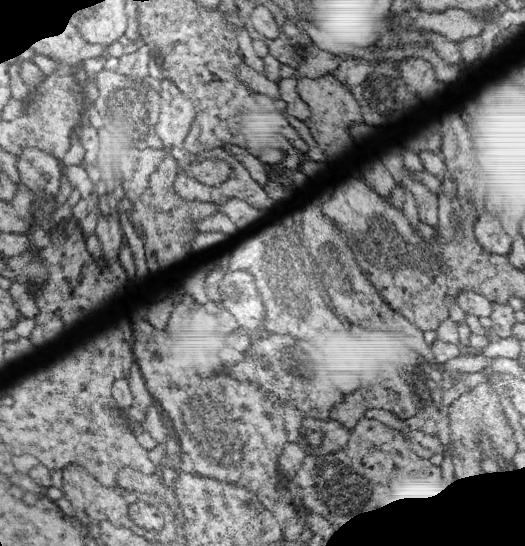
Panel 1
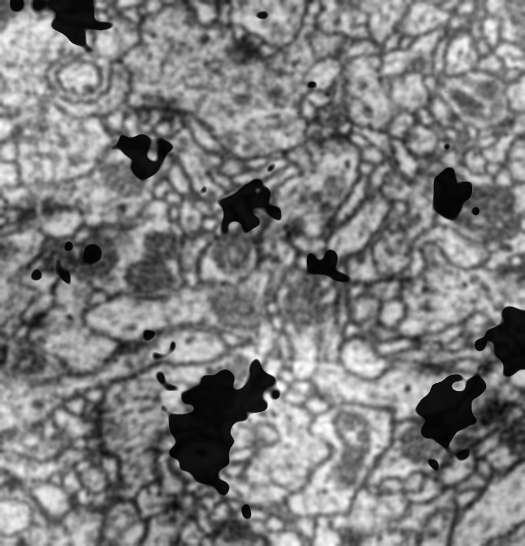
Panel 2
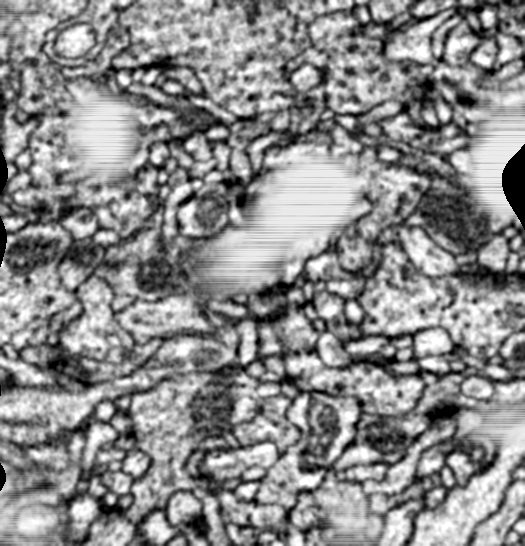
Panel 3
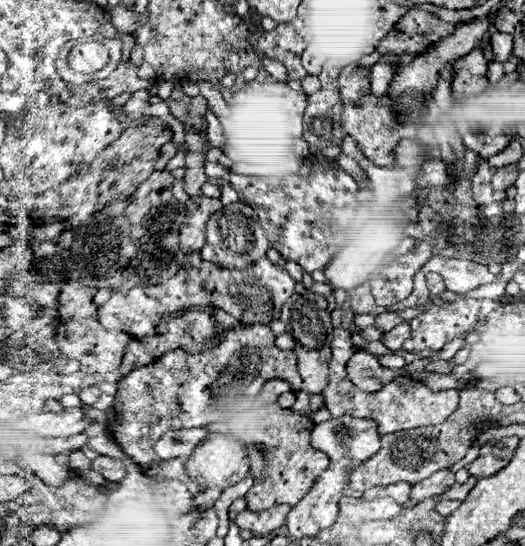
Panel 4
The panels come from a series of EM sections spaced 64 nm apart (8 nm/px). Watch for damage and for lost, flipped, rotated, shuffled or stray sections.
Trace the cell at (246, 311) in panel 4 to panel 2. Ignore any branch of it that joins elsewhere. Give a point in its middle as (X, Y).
(247, 311)

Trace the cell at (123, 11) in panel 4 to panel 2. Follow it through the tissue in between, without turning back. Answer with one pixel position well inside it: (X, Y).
(119, 36)

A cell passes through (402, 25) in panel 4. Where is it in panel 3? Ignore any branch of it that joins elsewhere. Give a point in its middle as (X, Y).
(425, 7)

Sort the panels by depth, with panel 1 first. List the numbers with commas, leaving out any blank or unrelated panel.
1, 3, 2, 4

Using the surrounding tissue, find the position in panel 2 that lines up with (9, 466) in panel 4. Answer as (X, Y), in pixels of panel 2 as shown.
(9, 490)

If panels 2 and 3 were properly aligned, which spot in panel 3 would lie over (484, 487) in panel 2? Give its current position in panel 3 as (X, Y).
(446, 489)

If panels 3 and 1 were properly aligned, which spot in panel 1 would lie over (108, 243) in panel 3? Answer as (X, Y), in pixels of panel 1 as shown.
(295, 423)

